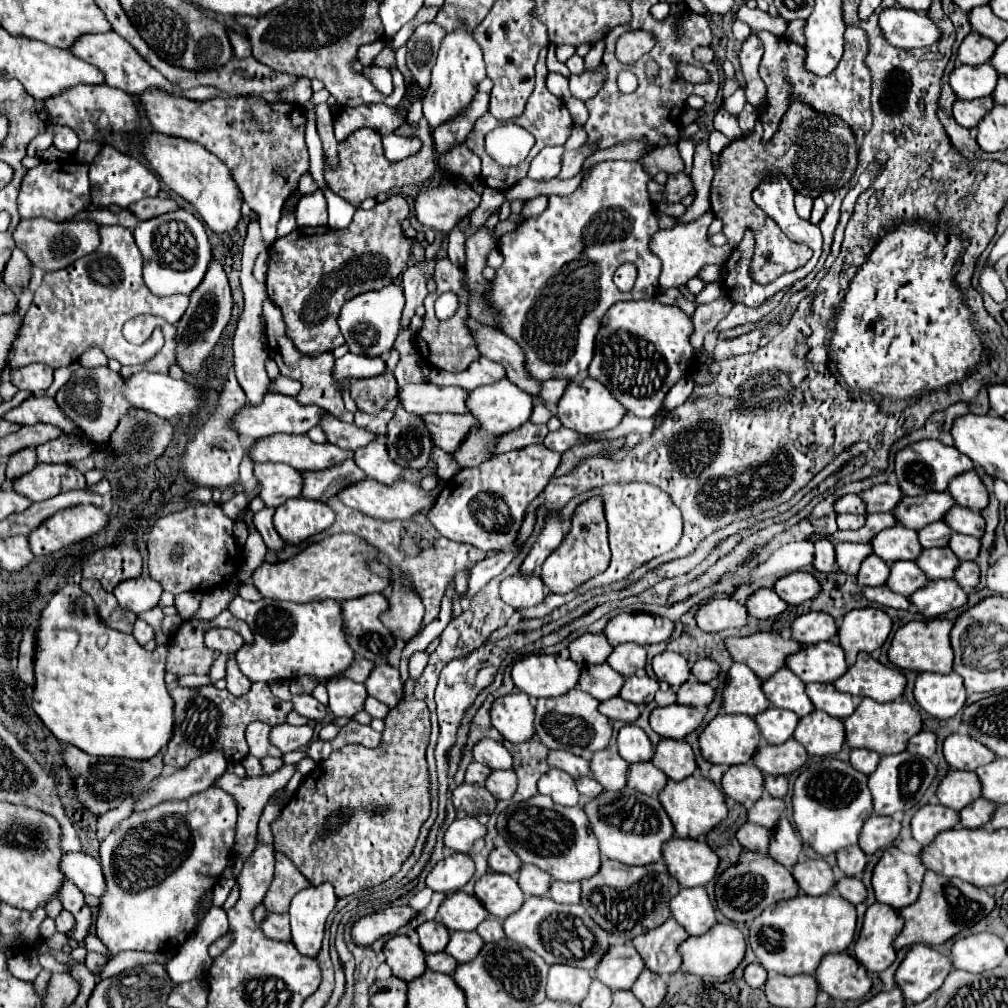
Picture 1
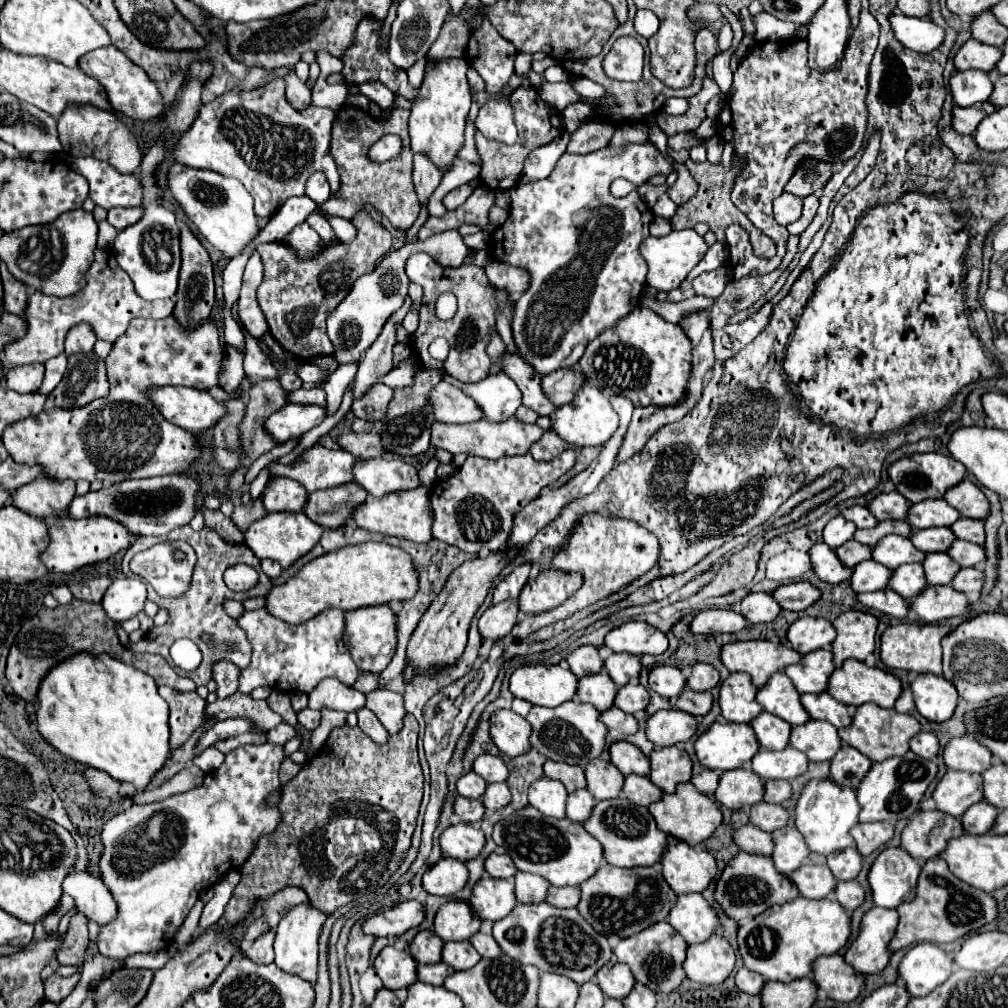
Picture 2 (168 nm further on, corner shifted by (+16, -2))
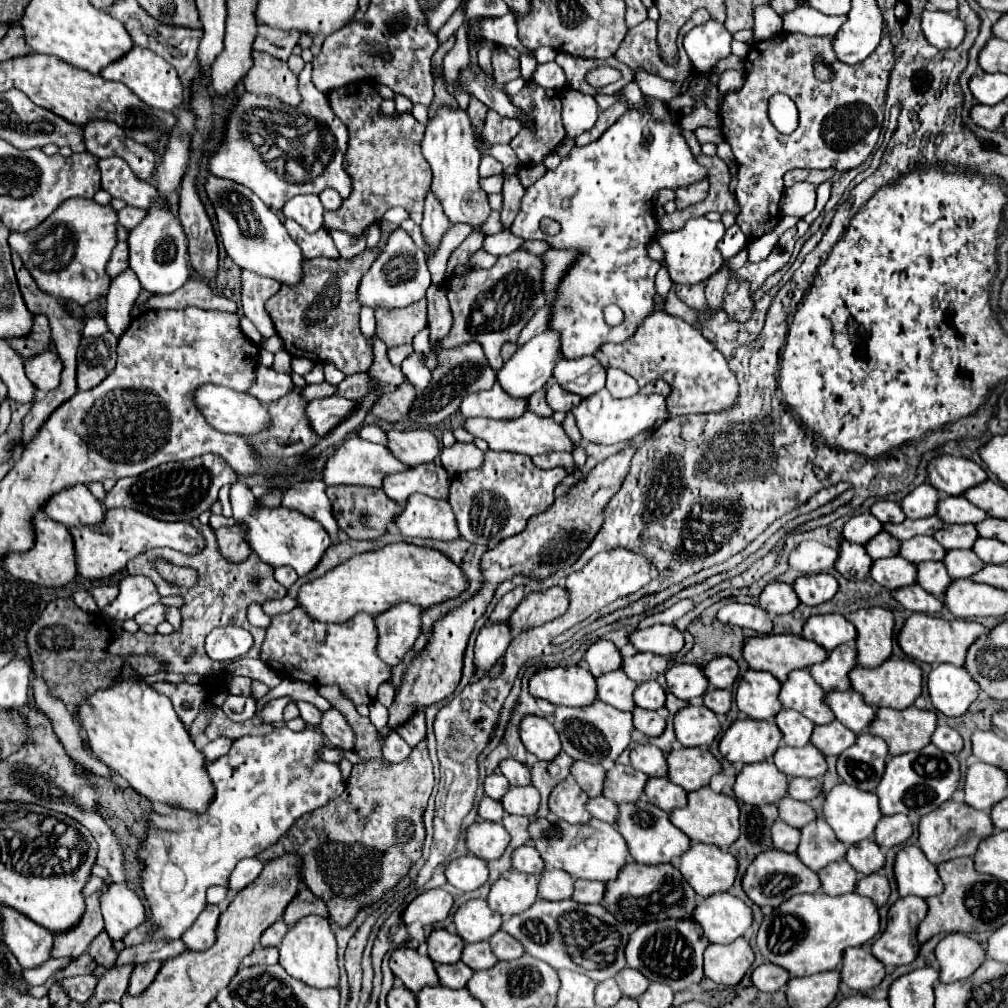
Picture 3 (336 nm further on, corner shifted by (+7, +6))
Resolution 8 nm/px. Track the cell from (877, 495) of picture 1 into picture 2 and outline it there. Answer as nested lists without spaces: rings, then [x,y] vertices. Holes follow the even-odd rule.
[[[896,490],[878,494],[868,504],[868,510],[872,510],[872,514],[878,520],[906,520],[908,508],[910,508],[910,502]]]

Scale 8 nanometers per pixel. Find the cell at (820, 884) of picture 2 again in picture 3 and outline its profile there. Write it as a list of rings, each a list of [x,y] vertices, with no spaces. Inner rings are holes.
[[[837,860],[827,868],[821,868],[821,872],[817,874],[821,880],[821,890],[829,896],[839,896],[855,890],[857,872],[849,866],[847,860]]]

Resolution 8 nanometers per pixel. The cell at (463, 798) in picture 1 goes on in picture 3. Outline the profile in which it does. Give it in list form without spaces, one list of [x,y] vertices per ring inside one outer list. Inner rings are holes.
[[[483,796],[483,798],[481,798],[481,802],[479,802],[479,806],[477,806],[477,816],[479,816],[481,820],[501,822],[503,814],[505,814],[505,810],[503,810],[503,806],[501,806],[497,800],[493,800],[493,798],[489,798],[489,796]]]

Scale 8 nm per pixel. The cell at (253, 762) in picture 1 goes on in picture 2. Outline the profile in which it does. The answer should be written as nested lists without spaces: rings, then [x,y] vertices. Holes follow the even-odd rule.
[[[246,744],[226,754],[224,764],[208,772],[204,784],[188,792],[170,796],[162,802],[144,806],[130,806],[128,810],[110,818],[102,830],[104,854],[100,858],[102,880],[116,896],[120,918],[108,928],[100,928],[98,950],[108,958],[126,958],[138,952],[158,952],[172,942],[176,928],[184,922],[190,908],[198,900],[198,894],[220,880],[224,872],[240,868],[252,854],[260,836],[274,832],[282,822],[278,806],[268,804],[268,796],[282,788],[278,770],[284,760],[284,746],[276,744]]]

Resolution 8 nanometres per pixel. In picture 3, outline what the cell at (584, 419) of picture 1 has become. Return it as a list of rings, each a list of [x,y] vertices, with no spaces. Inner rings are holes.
[[[605,388],[597,394],[583,398],[577,408],[573,408],[573,416],[577,420],[577,428],[581,436],[593,444],[619,444],[629,442],[631,438],[639,436],[641,432],[653,428],[661,420],[669,418],[665,396],[651,394],[651,396],[631,396],[631,398],[613,398]]]

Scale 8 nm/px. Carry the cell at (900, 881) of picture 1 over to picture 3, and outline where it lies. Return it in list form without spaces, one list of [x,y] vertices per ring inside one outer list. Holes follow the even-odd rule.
[[[905,846],[897,852],[893,872],[899,896],[929,898],[943,892],[943,882],[937,874],[937,868],[917,846]]]

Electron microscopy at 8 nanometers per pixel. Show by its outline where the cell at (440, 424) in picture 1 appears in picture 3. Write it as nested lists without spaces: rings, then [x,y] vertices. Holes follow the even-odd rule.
[[[525,412],[519,418],[513,420],[491,420],[491,418],[467,418],[463,422],[463,428],[473,434],[475,438],[481,438],[489,444],[491,450],[505,450],[505,452],[519,452],[519,454],[527,454],[527,456],[535,456],[535,454],[545,454],[545,452],[553,452],[553,450],[567,450],[571,452],[573,444],[567,438],[567,434],[563,432],[561,424],[557,424],[553,418],[541,418],[533,412]]]

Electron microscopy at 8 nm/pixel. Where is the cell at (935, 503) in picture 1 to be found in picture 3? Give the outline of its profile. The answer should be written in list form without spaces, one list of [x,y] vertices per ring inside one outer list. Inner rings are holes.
[[[941,496],[937,502],[937,516],[945,520],[945,524],[977,524],[987,518],[987,514],[965,496]]]

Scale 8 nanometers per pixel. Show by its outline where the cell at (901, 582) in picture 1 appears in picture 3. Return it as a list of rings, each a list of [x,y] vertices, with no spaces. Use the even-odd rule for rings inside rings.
[[[943,562],[917,564],[917,584],[925,588],[929,594],[941,598],[949,582],[951,582],[951,576],[947,574],[947,568]]]

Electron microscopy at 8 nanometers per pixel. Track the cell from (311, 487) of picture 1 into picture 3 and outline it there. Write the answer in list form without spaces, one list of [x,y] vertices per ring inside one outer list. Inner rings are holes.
[[[329,486],[327,496],[333,506],[333,516],[339,524],[339,528],[355,540],[365,540],[365,538],[379,538],[387,532],[387,524],[401,512],[401,508],[385,496],[381,488],[365,488],[365,486]]]

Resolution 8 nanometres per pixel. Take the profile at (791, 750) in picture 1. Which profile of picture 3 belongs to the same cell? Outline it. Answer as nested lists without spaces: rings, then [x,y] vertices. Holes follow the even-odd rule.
[[[781,744],[773,760],[775,760],[775,766],[791,778],[793,776],[821,778],[827,772],[825,756],[813,744],[805,744],[803,748],[791,748]]]

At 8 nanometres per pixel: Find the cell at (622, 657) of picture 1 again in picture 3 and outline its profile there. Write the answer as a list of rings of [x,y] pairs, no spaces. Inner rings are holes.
[[[639,652],[635,656],[623,658],[623,670],[625,670],[625,674],[631,680],[635,680],[637,684],[647,682],[651,678],[651,666],[649,666],[651,658],[653,658],[653,654],[639,654]]]

